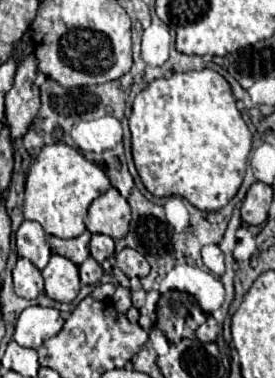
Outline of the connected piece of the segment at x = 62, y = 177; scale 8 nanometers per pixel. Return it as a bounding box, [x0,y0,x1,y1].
[23,143,111,239]

